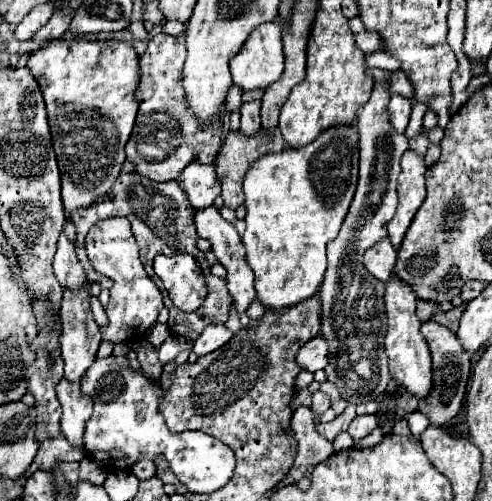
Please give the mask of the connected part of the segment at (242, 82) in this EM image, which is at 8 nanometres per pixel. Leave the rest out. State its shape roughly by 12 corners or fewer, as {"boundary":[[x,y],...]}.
{"boundary":[[265,22],[231,60],[243,90],[283,74],[281,24]]}

